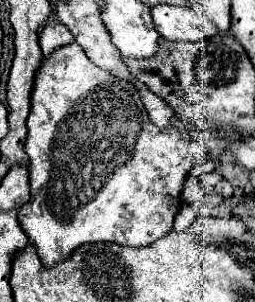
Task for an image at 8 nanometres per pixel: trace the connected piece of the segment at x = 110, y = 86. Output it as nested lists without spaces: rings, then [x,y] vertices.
[[[70,43],[64,47],[58,47],[50,57],[44,57],[42,65],[36,71],[34,77],[34,87],[32,87],[32,95],[30,95],[30,115],[28,115],[28,139],[24,143],[24,151],[30,157],[28,169],[30,169],[30,201],[26,205],[20,207],[18,211],[18,219],[20,219],[20,227],[26,231],[26,235],[30,237],[30,241],[34,243],[38,255],[42,257],[42,263],[46,267],[54,265],[56,261],[62,261],[68,257],[68,253],[72,253],[76,247],[84,245],[84,243],[98,243],[98,241],[106,241],[106,243],[118,243],[118,245],[128,245],[128,247],[142,247],[142,245],[150,245],[154,241],[158,241],[160,237],[166,237],[172,231],[172,223],[174,223],[174,215],[182,203],[180,199],[180,191],[182,191],[182,173],[188,171],[190,163],[198,165],[202,161],[206,161],[208,153],[202,145],[198,145],[190,135],[186,133],[178,133],[174,129],[170,131],[160,131],[158,127],[152,125],[152,121],[148,119],[148,113],[140,101],[138,89],[124,81],[118,79],[114,75],[110,75],[108,71],[96,67],[84,53],[84,49],[78,43]]]

